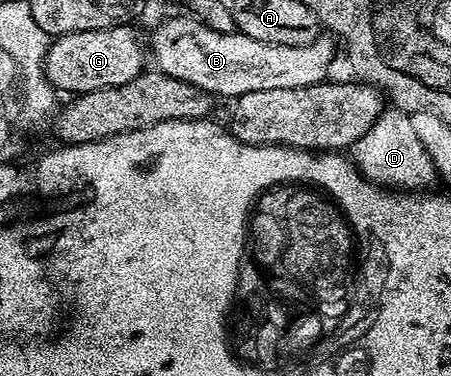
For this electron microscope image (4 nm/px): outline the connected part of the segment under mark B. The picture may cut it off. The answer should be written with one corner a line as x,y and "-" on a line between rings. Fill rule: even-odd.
195,17
187,18
168,19
157,25
152,47
150,43
150,59
156,62
155,70
178,77
178,81
186,81
213,97
235,97
258,89
298,89
329,78
328,66
337,47
331,38
318,37
306,45
278,45
254,41
254,37
236,31
215,31

